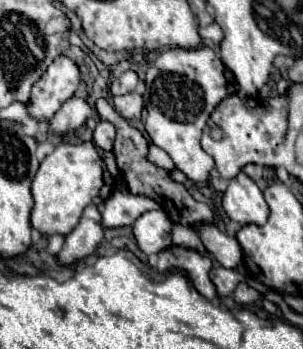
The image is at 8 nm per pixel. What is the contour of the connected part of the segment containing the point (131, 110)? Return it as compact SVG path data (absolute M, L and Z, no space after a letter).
M127 93L127 95L121 95L121 97L115 97L113 99L113 105L115 109L127 119L139 119L141 117L141 109L143 109L143 97L139 93Z

